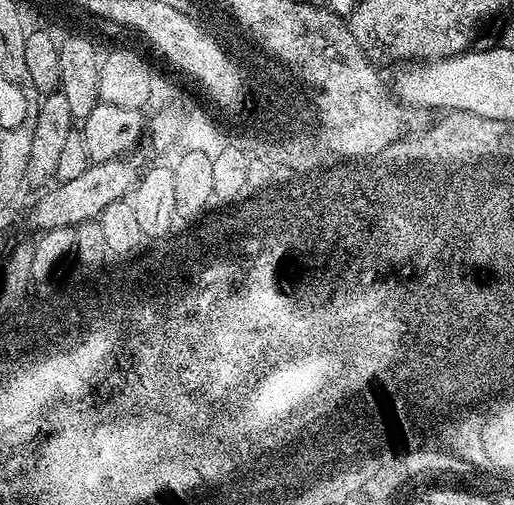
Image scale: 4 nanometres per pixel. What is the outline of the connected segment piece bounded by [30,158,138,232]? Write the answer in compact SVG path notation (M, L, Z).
M117 158L97 164L91 163L78 178L73 178L70 182L57 183L56 188L50 189L40 201L37 199L31 205L30 218L32 214L33 226L48 232L60 227L75 229L79 224L95 221L102 214L102 210L110 206L110 202L123 200L133 191L138 172L135 172L126 161L127 159Z

